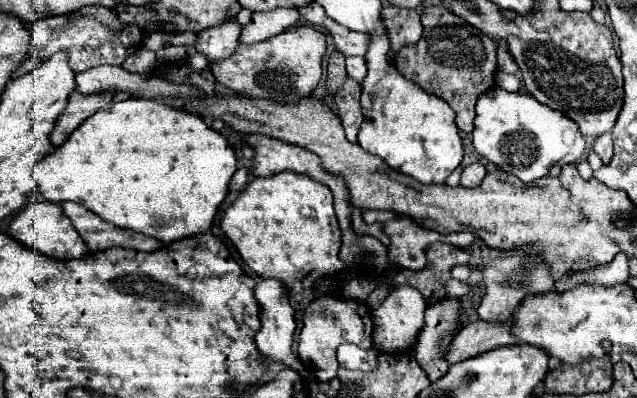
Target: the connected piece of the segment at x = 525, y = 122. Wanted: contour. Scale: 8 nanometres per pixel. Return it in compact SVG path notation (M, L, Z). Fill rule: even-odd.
M493 87L477 99L475 111L475 129L471 133L473 147L501 169L509 169L523 183L545 177L553 165L579 163L585 157L587 143L579 133L577 123L539 103L529 93L509 93Z

